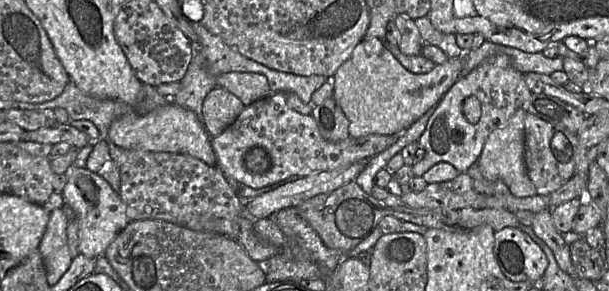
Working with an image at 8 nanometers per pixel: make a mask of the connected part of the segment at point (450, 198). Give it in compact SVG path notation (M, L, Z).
M467 172L459 173L459 175L456 178L454 178L450 181L427 184L427 186L424 188L424 190L422 190L420 192L414 192L414 191L411 191L409 189L404 190L404 188L402 188L401 186L400 186L400 190L402 190L402 194L401 194L402 202L405 205L410 206L412 208L460 209L460 208L465 208L465 207L471 207L474 209L481 210L481 209L484 209L486 207L487 196L479 194L478 192L476 192L474 190L473 179L471 178L471 176Z

